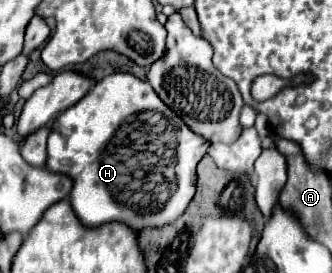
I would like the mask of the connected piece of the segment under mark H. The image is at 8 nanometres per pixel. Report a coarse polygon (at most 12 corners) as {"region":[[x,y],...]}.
{"region":[[118,72],[54,120],[82,224],[170,224],[208,140]]}

